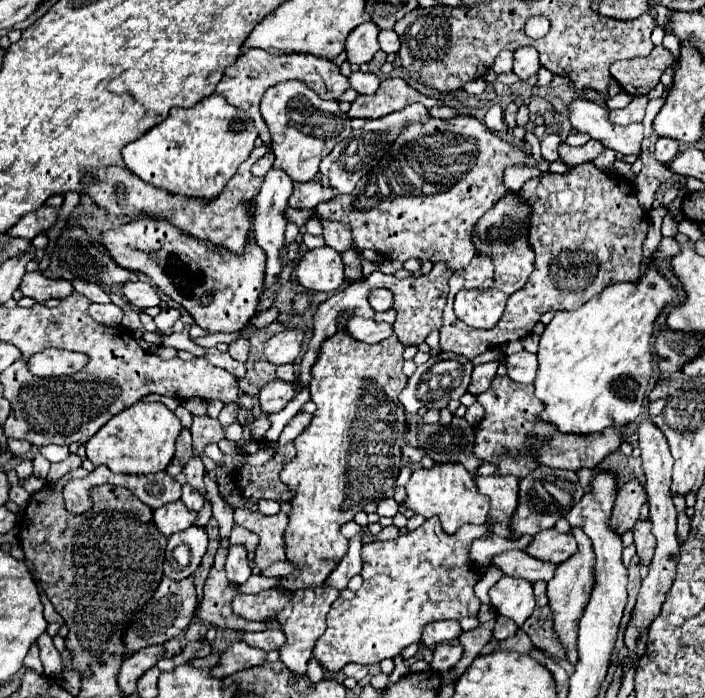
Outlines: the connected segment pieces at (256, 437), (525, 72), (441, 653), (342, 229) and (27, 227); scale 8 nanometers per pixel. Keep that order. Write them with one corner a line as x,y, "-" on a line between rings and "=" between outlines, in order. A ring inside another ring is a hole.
262,415
252,425
244,427
244,439
246,441
250,441
250,439
252,441
260,441
260,439
264,439
264,435
266,435
268,429
270,429
270,419
268,419
268,415
=
520,47
514,51
514,73
520,79
526,79
530,75
536,75
540,69
538,63
538,51
534,47
=
436,643
432,649
432,669
436,671
448,671
452,669
462,657
462,647
460,645
450,645
450,643
=
320,217
320,223
322,223
322,237
324,241
336,249
336,251
346,251
346,249
352,249
352,233
350,233
350,225
344,225
344,223
338,223
338,221
328,221
328,219
322,219
=
42,207
38,211
24,215
12,229
8,229
8,235
32,241
40,231
48,231
56,223
56,217
58,207

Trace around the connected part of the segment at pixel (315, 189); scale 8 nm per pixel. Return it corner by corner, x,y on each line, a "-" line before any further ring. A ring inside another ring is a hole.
318,179
310,183
294,183
294,191
290,197
290,207
296,209
314,209
318,203
328,201
336,195
336,189
332,187
322,187

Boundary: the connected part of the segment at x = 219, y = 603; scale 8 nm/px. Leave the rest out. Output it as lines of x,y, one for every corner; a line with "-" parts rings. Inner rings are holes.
220,547
216,551
214,567
208,575
208,581
204,585
204,601
200,603
196,615
214,627
220,629
232,629
232,631
260,631
260,623
242,619
234,615
232,601
238,595
236,589
232,589
226,581
224,571
224,557
228,555
228,547

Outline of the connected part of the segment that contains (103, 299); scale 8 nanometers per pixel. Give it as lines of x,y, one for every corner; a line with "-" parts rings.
72,279
70,283
72,283
74,291
86,295
92,303
110,303
110,297
108,297
108,295
106,295
98,285
88,283
88,281
82,281
82,279

